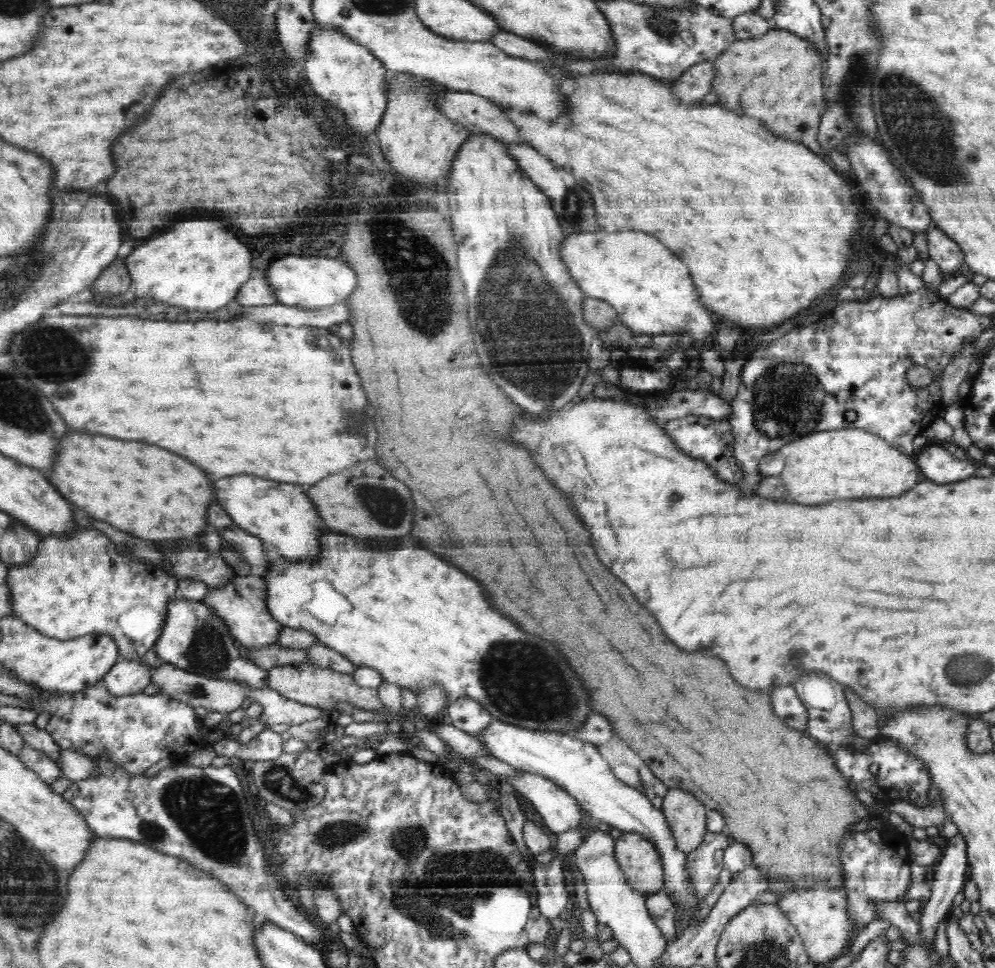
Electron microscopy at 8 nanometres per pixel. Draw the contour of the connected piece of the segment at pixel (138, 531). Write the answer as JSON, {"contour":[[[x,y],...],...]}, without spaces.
{"contour":[[[70,432],[64,446],[60,446],[56,470],[46,478],[66,500],[84,508],[88,516],[144,540],[178,540],[204,532],[208,526],[206,510],[214,502],[206,474],[186,458],[144,442],[108,440],[94,434]]]}

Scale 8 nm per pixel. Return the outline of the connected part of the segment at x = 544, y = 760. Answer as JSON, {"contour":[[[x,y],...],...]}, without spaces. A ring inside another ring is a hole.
{"contour":[[[496,719],[483,731],[482,734],[476,734],[475,738],[488,749],[493,758],[507,762],[526,773],[537,774],[554,781],[579,802],[582,810],[588,813],[592,820],[602,820],[604,826],[642,834],[648,841],[652,841],[660,853],[666,872],[666,892],[670,896],[678,896],[690,912],[700,909],[695,887],[690,888],[691,875],[690,870],[687,870],[687,855],[676,846],[674,834],[668,827],[664,812],[656,809],[642,791],[616,778],[598,748],[568,734],[520,728]]]}

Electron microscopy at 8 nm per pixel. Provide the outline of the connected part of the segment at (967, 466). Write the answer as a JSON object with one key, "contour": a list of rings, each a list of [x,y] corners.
{"contour":[[[943,444],[932,445],[921,454],[915,456],[916,465],[919,466],[922,478],[932,482],[956,482],[964,480],[974,474],[978,468],[972,464],[972,459],[960,460],[950,454]]]}

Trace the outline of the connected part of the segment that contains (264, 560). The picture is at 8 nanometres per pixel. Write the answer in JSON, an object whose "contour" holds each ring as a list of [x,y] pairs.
{"contour":[[[238,527],[218,529],[218,534],[228,543],[234,544],[234,549],[246,558],[251,566],[264,566],[265,570],[272,559],[262,551],[261,539]]]}

